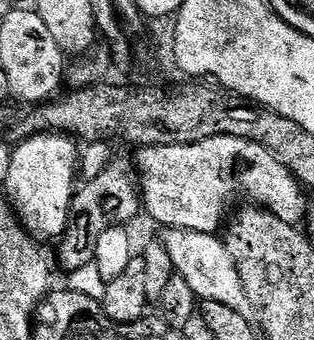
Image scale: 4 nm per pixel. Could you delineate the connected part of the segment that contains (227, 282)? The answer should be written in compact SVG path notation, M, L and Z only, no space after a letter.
M167 228L160 237L173 270L183 277L195 298L202 301L224 303L241 312L247 308L248 302L240 283L239 272L235 263L227 256L225 242L213 233Z

